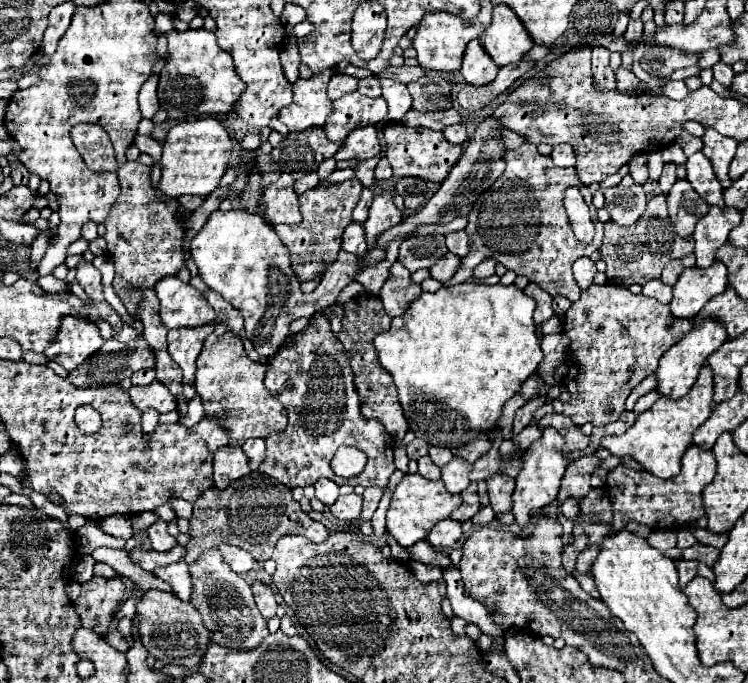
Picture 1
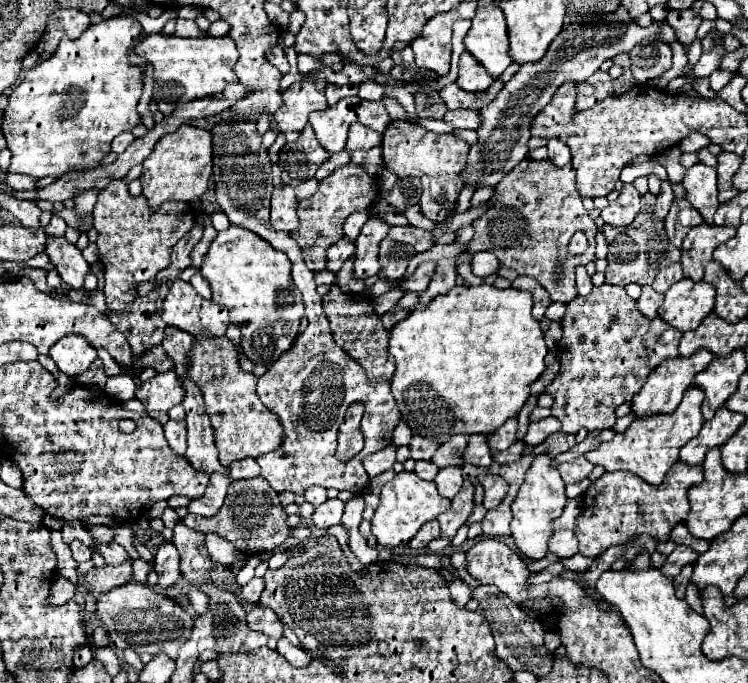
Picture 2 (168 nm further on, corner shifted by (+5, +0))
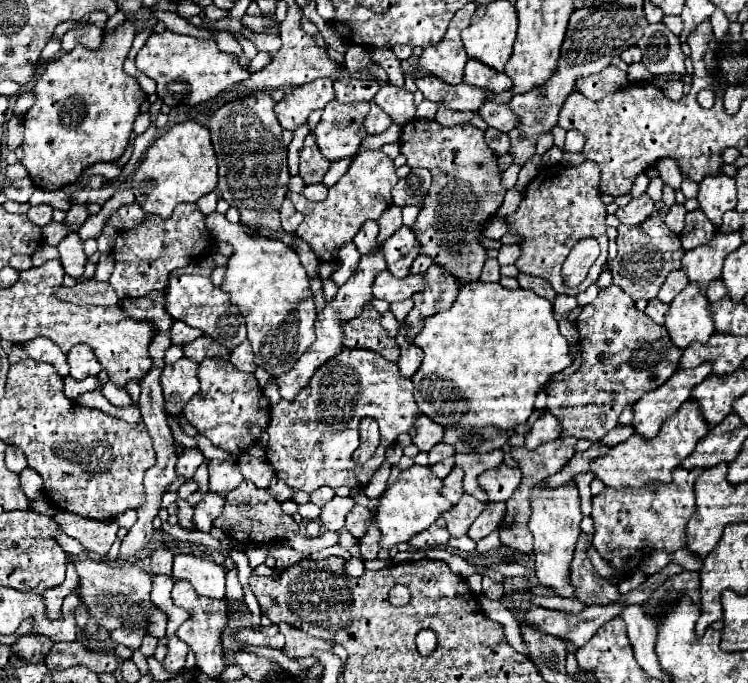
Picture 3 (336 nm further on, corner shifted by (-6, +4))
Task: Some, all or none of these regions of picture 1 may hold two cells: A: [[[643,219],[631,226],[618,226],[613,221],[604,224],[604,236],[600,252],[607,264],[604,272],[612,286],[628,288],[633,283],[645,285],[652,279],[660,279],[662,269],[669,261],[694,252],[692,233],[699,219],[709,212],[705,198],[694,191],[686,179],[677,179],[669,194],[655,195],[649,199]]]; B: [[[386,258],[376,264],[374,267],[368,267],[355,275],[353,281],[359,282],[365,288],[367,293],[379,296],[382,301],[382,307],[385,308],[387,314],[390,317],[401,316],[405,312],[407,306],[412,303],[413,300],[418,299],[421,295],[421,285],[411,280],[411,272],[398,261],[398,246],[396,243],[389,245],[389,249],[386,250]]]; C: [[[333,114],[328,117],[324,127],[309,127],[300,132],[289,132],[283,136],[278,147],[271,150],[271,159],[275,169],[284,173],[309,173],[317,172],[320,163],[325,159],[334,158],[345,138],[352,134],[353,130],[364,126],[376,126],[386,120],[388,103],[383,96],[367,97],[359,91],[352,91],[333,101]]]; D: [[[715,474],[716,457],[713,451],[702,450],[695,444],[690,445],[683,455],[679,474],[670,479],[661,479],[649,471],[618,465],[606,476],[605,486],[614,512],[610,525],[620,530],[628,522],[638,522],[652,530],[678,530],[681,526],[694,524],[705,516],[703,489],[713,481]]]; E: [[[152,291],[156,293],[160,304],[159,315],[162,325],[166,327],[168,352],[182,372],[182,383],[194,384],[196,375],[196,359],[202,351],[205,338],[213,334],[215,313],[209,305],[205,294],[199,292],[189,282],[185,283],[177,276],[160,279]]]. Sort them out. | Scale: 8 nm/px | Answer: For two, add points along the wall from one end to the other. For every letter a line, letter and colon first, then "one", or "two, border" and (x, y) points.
A: two, border (666, 194), (665, 207), (674, 230), (681, 237), (690, 239)
B: two, border (397, 259), (390, 266), (388, 277), (380, 287), (378, 295)
C: two, border (323, 127), (325, 136), (330, 141), (341, 142)
D: one
E: two, border (214, 323), (212, 321), (194, 327), (170, 328), (168, 330)

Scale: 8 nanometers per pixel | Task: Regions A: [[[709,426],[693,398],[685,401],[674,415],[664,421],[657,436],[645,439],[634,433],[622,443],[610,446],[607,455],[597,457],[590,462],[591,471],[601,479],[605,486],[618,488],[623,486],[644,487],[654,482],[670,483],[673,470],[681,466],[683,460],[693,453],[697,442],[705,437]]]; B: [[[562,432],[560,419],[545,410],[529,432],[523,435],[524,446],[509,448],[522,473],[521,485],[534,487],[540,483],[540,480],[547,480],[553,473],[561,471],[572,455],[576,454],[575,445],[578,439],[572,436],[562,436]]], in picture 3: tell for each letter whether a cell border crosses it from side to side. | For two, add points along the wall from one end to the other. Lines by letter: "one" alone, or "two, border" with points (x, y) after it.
A: one
B: two, border (561, 435), (559, 438), (531, 449), (526, 448), (524, 445)

